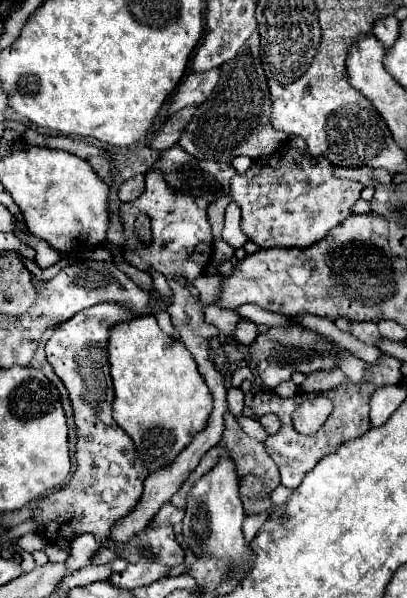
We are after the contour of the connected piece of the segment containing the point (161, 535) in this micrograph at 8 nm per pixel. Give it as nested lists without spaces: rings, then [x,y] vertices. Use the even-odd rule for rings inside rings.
[[[101,302],[97,306],[85,308],[77,316],[59,324],[53,336],[45,344],[47,360],[53,366],[55,374],[63,380],[75,414],[77,428],[77,470],[73,478],[57,492],[45,496],[37,510],[35,518],[43,520],[45,524],[39,528],[49,544],[57,544],[61,548],[69,548],[71,540],[79,534],[93,532],[97,542],[115,550],[123,560],[135,564],[141,560],[139,550],[151,550],[153,556],[165,566],[179,566],[183,562],[183,548],[177,544],[173,528],[145,528],[139,536],[135,536],[127,546],[115,548],[105,544],[111,526],[115,520],[127,516],[135,502],[143,492],[145,468],[141,468],[141,460],[135,460],[135,446],[133,440],[117,426],[111,416],[113,404],[113,382],[109,374],[109,360],[107,360],[107,342],[113,326],[117,322],[133,320],[135,314],[115,302]],[[101,428],[105,434],[101,434]]]

